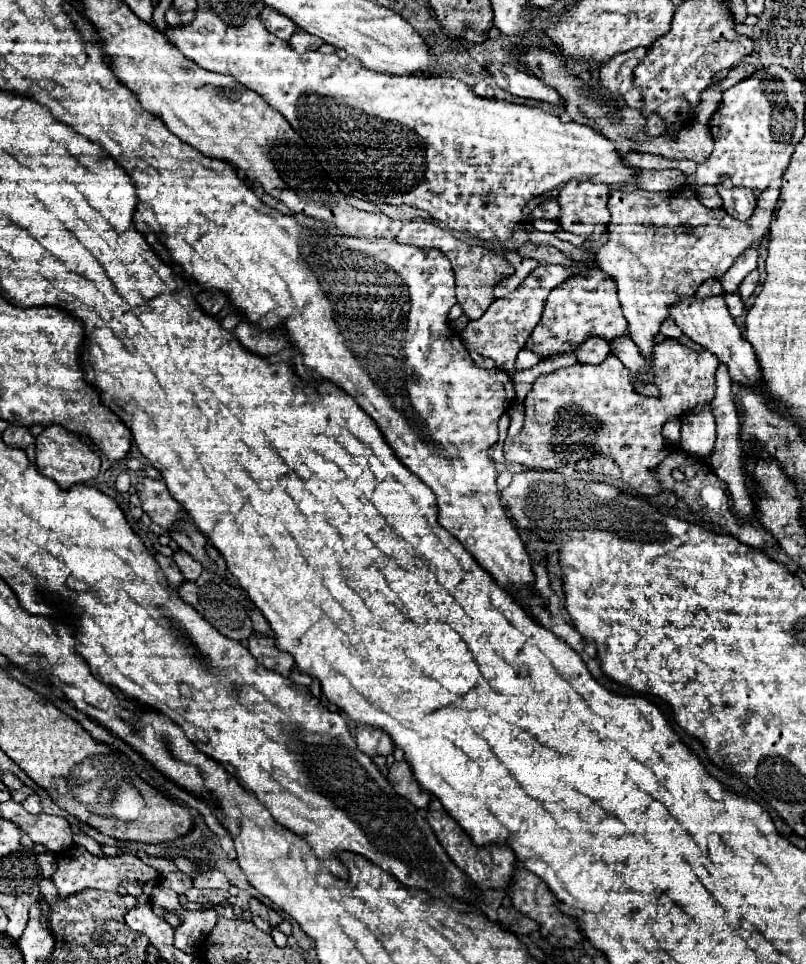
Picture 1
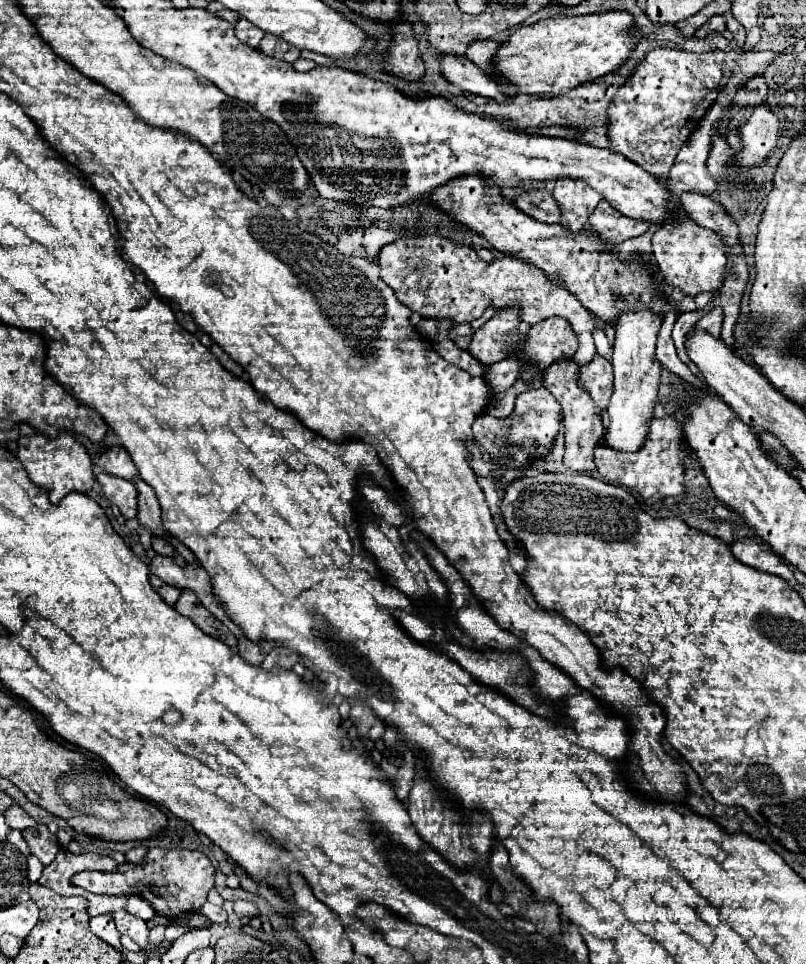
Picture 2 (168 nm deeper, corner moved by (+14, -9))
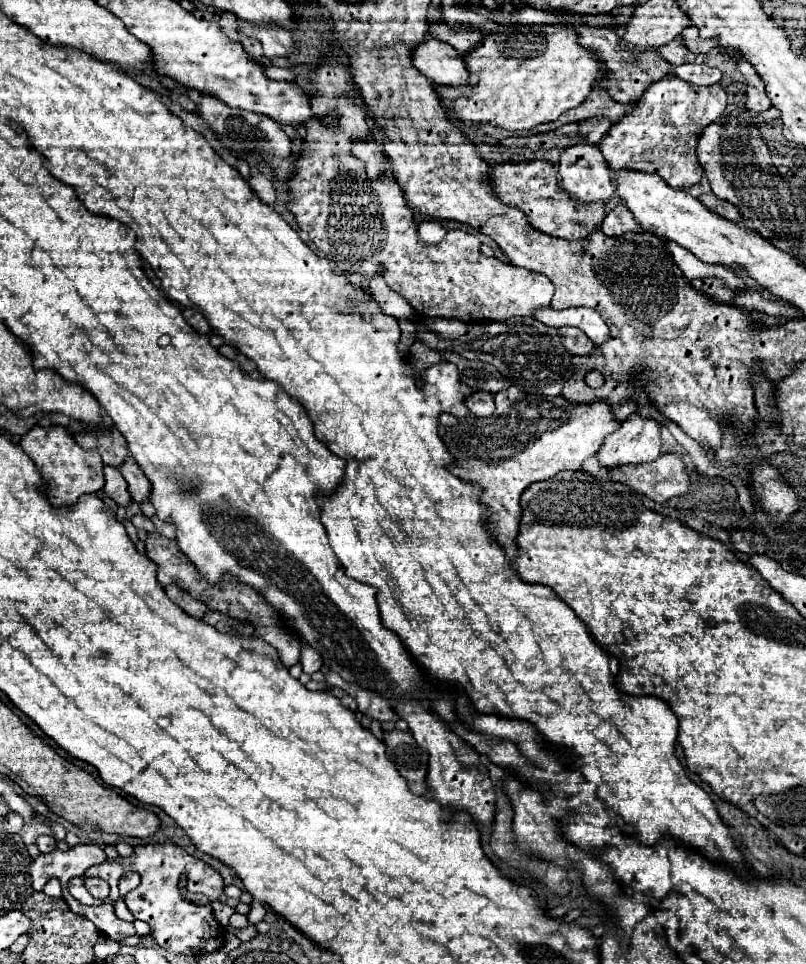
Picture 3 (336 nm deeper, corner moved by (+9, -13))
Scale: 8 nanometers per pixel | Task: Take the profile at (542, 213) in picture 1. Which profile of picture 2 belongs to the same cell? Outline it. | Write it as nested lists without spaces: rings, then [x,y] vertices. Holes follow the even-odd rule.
[[[542,189],[522,191],[516,195],[514,201],[522,213],[526,213],[528,217],[532,217],[540,223],[558,223],[560,221],[560,207],[554,201],[550,191],[542,191]]]

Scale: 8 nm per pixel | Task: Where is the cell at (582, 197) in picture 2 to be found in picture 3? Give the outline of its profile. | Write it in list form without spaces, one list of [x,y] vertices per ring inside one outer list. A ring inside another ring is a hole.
[[[581,141],[567,147],[559,161],[563,189],[579,203],[609,203],[615,197],[611,171],[599,147]]]

